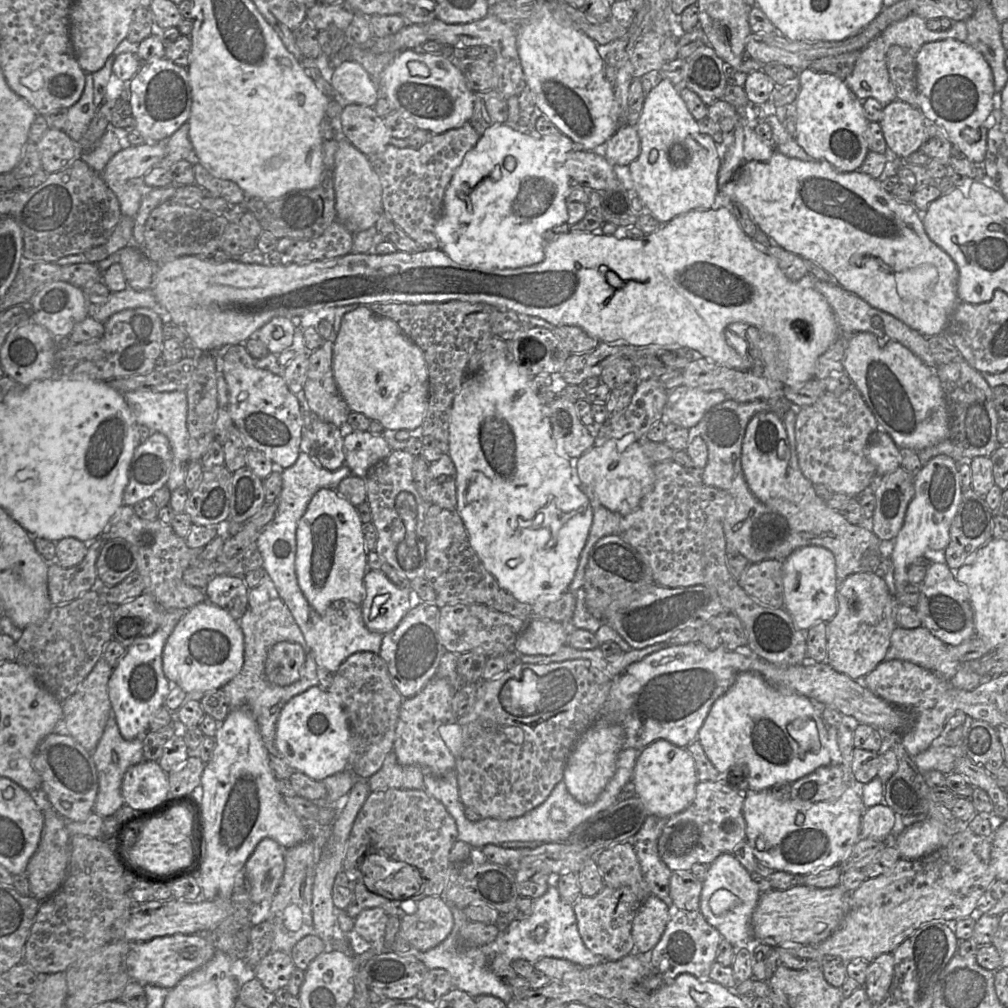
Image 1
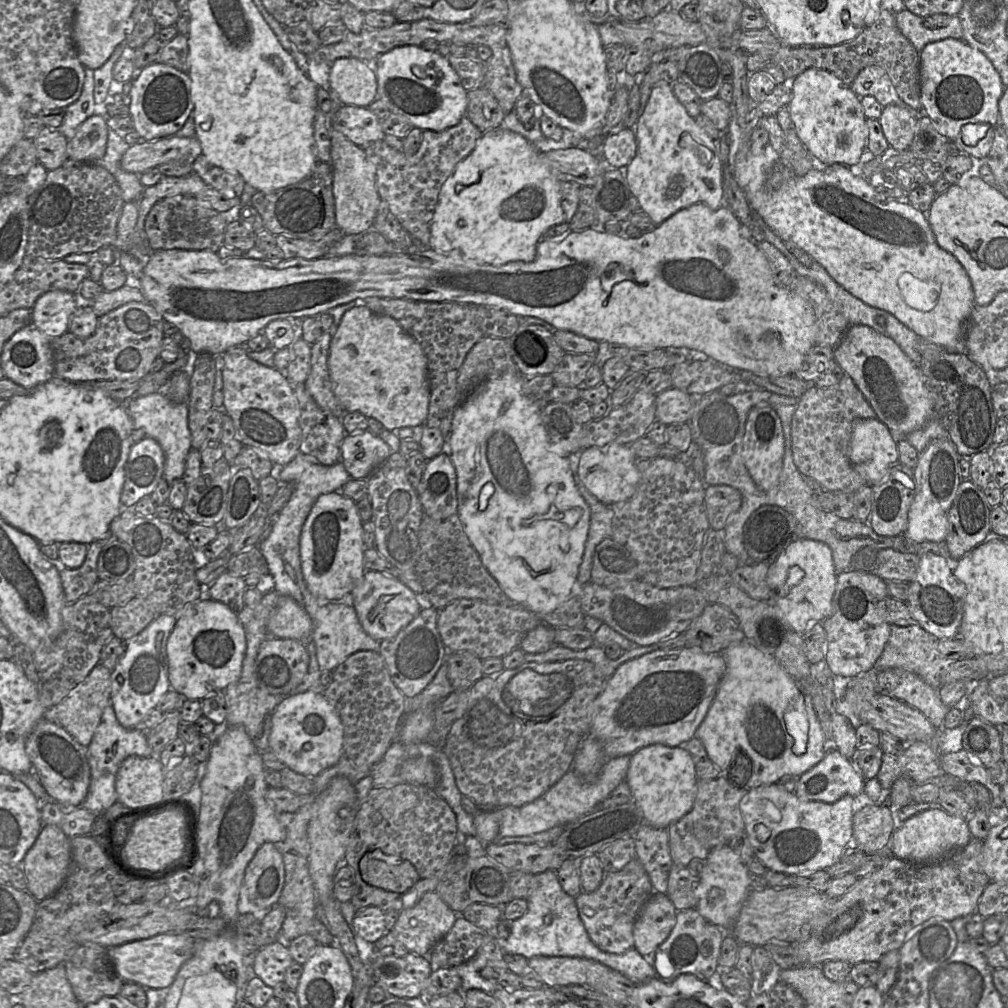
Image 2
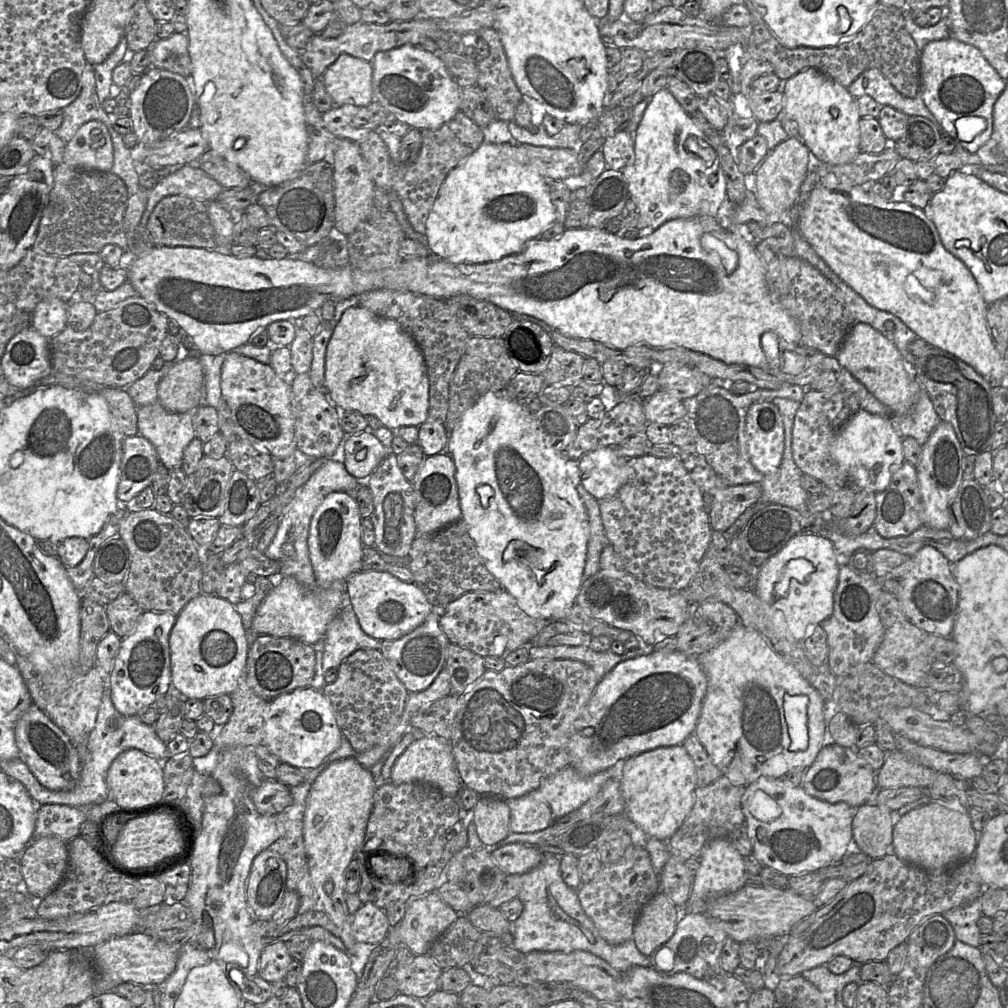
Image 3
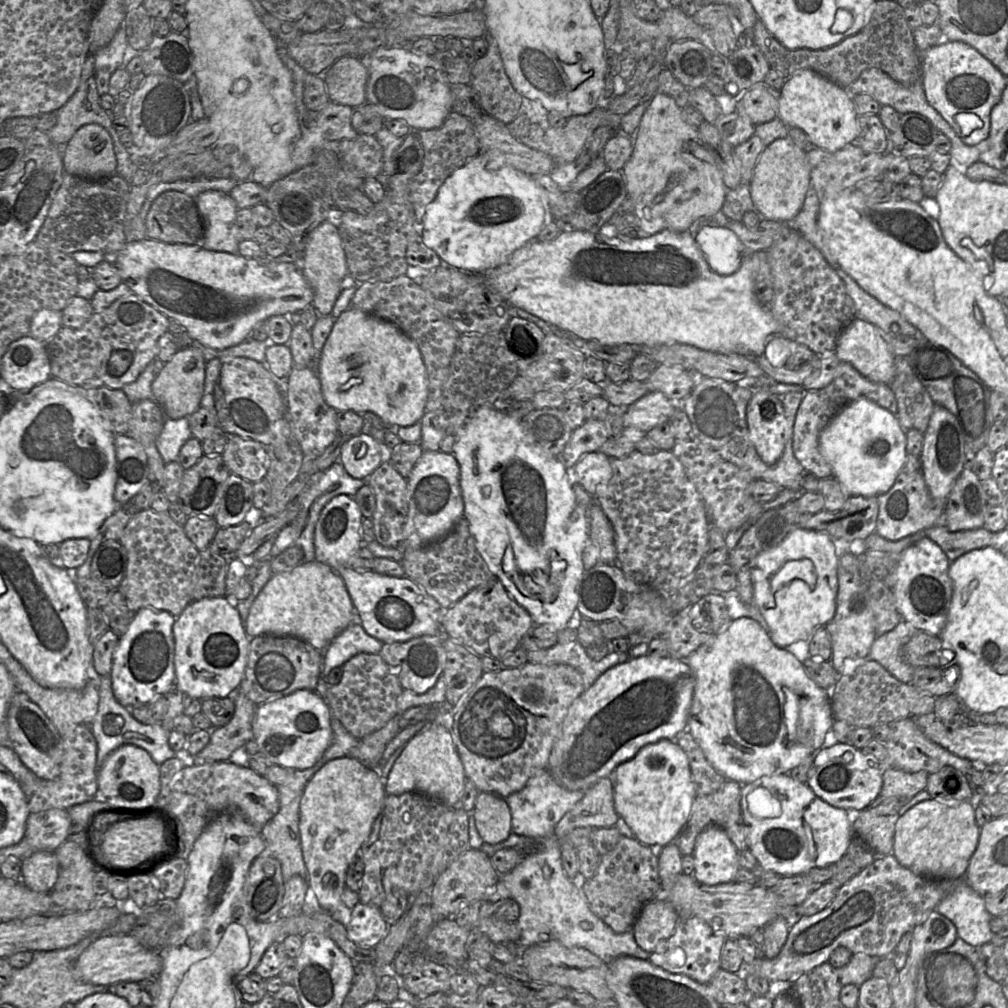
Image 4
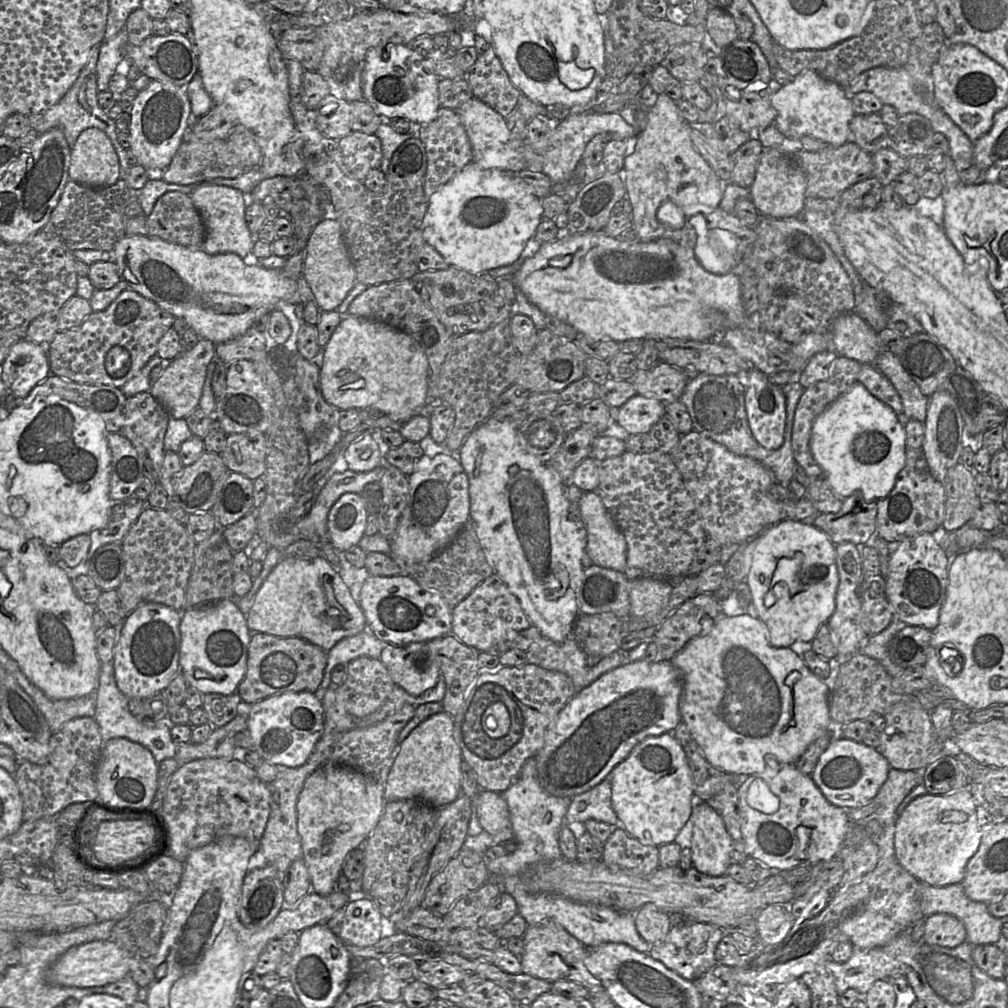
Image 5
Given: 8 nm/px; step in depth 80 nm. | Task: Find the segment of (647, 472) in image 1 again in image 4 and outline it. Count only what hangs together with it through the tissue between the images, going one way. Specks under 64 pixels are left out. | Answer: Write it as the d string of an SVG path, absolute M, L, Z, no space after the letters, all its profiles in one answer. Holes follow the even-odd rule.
M599 451L584 454L574 468L577 482L594 497L597 488L606 485L612 477L610 458Z

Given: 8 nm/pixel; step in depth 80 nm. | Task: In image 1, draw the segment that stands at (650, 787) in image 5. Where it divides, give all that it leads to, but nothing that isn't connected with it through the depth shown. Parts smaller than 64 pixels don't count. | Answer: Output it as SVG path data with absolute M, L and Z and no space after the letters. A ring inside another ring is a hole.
M657 740L640 750L636 760L632 781L635 785L636 796L644 803L648 815L670 818L688 808L695 799L698 779L694 758L686 748L673 745L667 740Z

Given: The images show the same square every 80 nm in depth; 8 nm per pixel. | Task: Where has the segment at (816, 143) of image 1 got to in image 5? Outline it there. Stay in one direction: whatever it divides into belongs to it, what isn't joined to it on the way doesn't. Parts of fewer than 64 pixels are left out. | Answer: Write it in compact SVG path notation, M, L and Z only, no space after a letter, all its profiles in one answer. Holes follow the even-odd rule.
M804 70L792 77L789 83L772 95L771 104L776 110L773 124L786 138L799 141L803 136L811 136L832 147L842 146L851 139L850 123L855 116L851 96L847 94L844 87L813 70Z

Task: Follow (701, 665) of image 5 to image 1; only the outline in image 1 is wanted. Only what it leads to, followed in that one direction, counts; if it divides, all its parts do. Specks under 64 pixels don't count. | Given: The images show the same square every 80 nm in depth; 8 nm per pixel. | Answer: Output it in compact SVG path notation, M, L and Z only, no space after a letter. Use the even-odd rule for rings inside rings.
M741 672L728 691L712 705L697 740L720 774L736 765L747 766L749 790L758 792L769 790L779 783L793 783L819 767L831 765L827 725L816 709L816 703L803 695L782 693L757 673Z

